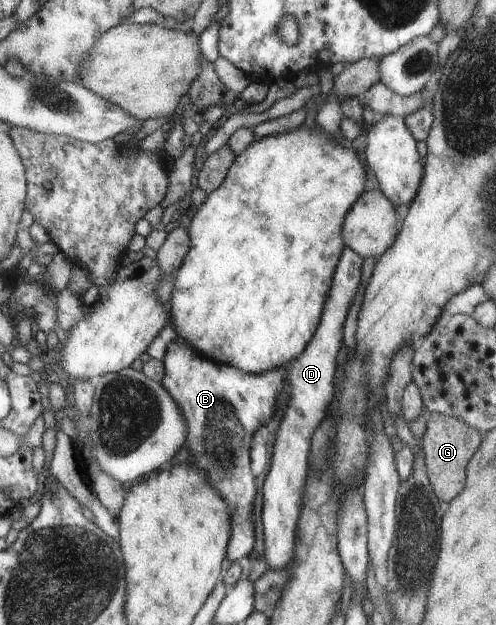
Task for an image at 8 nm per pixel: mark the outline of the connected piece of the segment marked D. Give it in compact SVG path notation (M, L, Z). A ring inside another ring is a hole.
M346 248L333 271L333 283L324 305L320 323L310 338L308 345L296 358L284 365L289 377L289 399L284 409L284 417L275 431L274 443L270 459L266 467L262 486L261 520L263 523L264 559L268 567L280 569L288 564L292 557L294 531L297 531L296 519L300 517L300 497L302 487L308 479L308 449L313 431L324 421L326 405L332 399L332 379L336 371L336 353L340 349L342 339L342 323L346 319L346 311L356 295L360 285L360 265L362 259L357 252Z

